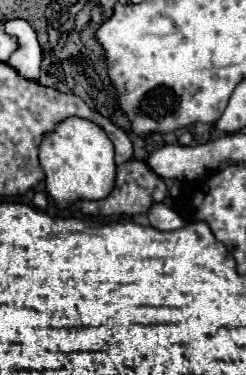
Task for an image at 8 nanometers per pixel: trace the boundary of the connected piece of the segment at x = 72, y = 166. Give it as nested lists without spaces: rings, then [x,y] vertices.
[[[66,118],[52,134],[44,136],[40,166],[46,174],[46,192],[58,208],[68,208],[78,200],[102,200],[112,192],[116,182],[114,146],[100,126],[84,118]]]

